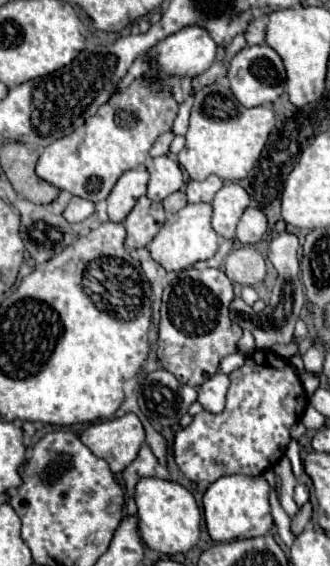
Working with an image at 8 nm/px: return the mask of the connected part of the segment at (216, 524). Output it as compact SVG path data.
M225 475L219 477L203 495L203 517L207 525L207 533L213 541L231 541L243 537L259 537L265 535L271 525L271 509L269 509L269 485L265 477L247 477L247 475Z

